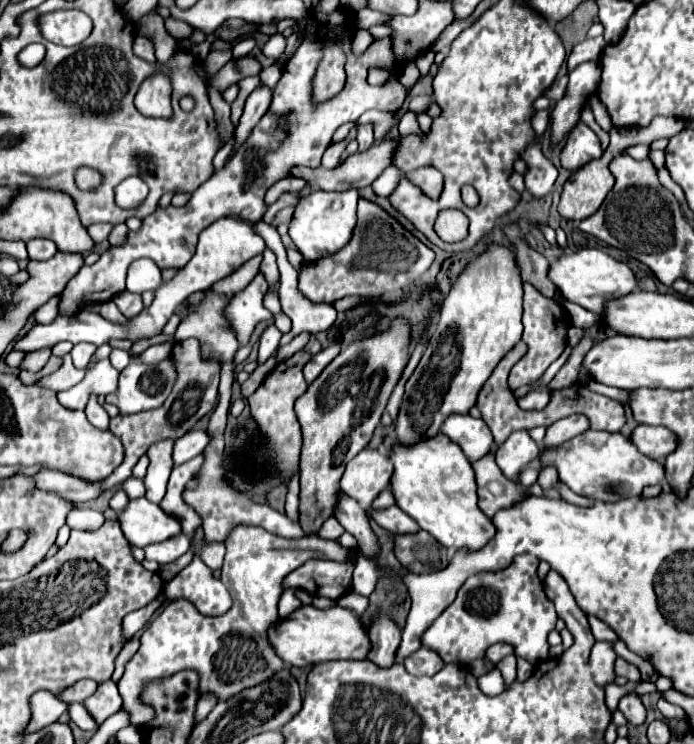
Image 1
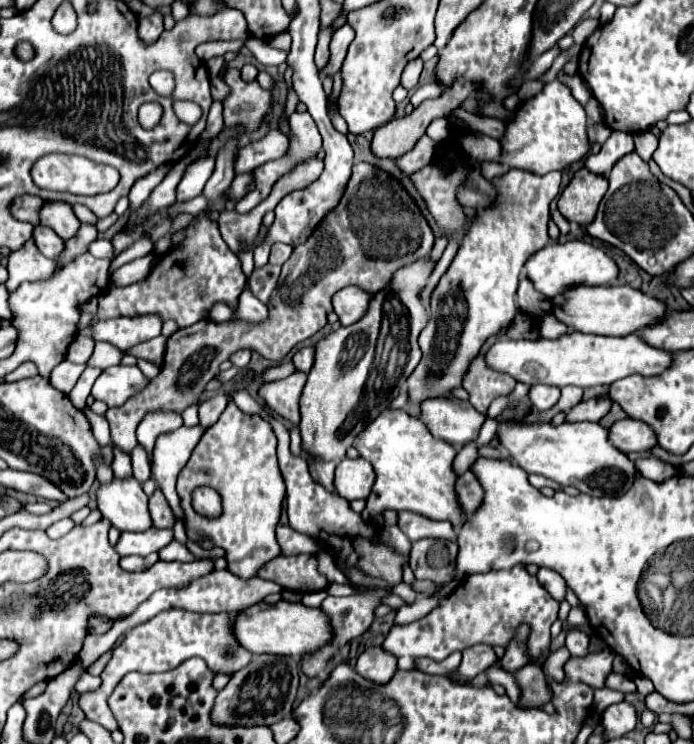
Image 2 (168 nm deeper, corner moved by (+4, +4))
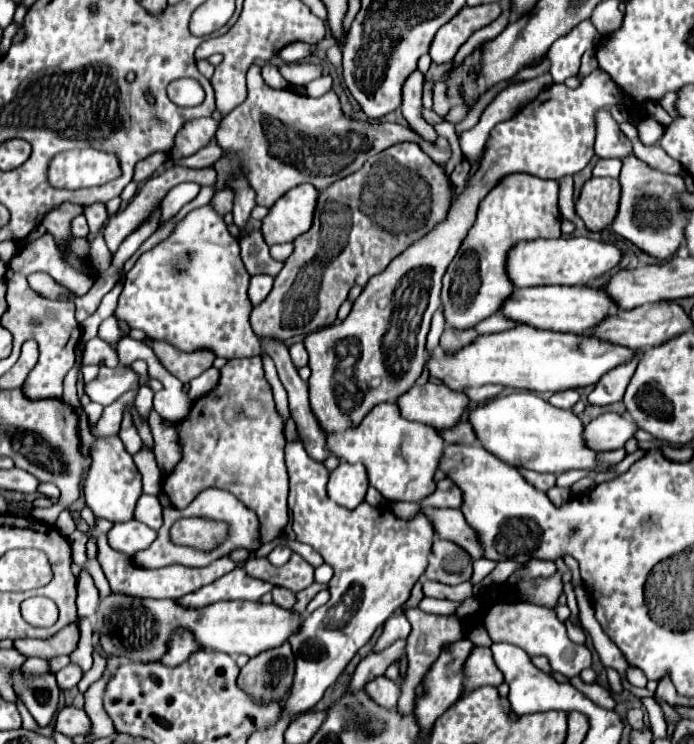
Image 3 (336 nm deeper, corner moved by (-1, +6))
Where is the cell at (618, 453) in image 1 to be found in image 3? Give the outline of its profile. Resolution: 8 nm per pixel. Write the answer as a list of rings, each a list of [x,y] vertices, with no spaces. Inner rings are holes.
[[[533,393],[499,395],[469,409],[469,421],[481,445],[513,467],[553,475],[561,475],[569,469],[587,469],[593,475],[599,475],[613,469],[611,463],[599,461],[599,453],[587,445],[583,437],[585,425],[575,413],[557,409]]]

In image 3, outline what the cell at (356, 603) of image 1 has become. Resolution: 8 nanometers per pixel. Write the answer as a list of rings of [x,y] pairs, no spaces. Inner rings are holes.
[[[417,608],[407,609],[404,613],[407,615],[407,619],[411,623],[411,632],[407,638],[407,661],[409,661],[409,667],[405,671],[405,677],[401,683],[401,697],[398,701],[399,711],[405,715],[410,713],[414,708],[415,699],[415,687],[419,685],[421,677],[431,669],[431,665],[437,661],[439,653],[441,653],[441,643],[443,641],[457,641],[461,637],[465,637],[463,629],[463,621],[457,617],[457,615],[436,615],[428,614]]]

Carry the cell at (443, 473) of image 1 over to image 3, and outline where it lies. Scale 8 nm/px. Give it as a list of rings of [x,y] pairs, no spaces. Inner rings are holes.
[[[381,403],[377,405],[363,421],[357,429],[345,429],[339,435],[327,435],[327,447],[331,449],[333,455],[341,457],[341,461],[359,461],[367,467],[367,475],[369,475],[369,483],[387,499],[387,501],[413,501],[413,503],[421,503],[423,497],[429,497],[435,491],[435,473],[439,471],[439,461],[443,457],[443,449],[445,449],[445,441],[443,437],[417,421],[407,421],[401,413],[397,403]]]

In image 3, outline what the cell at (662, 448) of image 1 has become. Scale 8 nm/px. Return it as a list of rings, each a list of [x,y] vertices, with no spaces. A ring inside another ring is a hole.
[[[605,413],[585,425],[585,439],[595,451],[615,451],[625,447],[625,443],[635,437],[635,431],[637,425],[629,417]]]

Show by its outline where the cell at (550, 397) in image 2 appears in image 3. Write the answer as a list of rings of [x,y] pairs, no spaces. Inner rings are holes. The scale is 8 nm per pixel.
[[[565,389],[563,393],[553,393],[549,397],[549,403],[559,409],[571,409],[579,401],[579,393],[575,389]]]

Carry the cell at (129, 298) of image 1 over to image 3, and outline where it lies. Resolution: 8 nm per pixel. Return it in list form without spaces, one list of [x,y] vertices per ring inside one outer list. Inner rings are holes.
[[[213,205],[199,207],[191,211],[183,221],[177,223],[173,235],[159,243],[155,249],[143,253],[135,267],[127,273],[123,293],[119,295],[119,305],[115,309],[115,319],[125,321],[131,329],[141,329],[155,341],[169,341],[181,351],[193,351],[199,347],[211,349],[217,357],[237,359],[261,355],[261,341],[249,325],[249,313],[253,309],[247,287],[251,275],[247,273],[241,257],[239,243],[231,237],[221,215],[215,213]]]

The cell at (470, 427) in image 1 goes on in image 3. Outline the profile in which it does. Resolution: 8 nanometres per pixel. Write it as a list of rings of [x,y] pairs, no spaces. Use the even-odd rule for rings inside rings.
[[[435,383],[413,385],[397,403],[405,419],[425,423],[437,431],[453,429],[469,409],[465,393],[451,393],[451,389]]]

